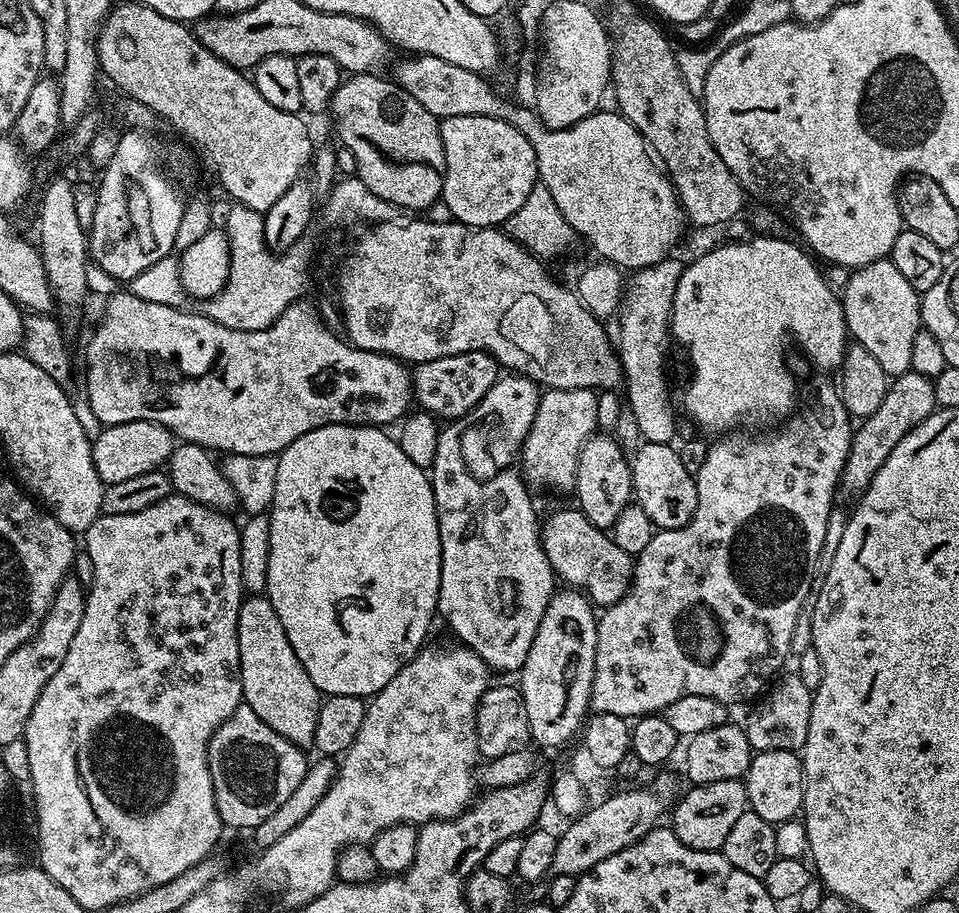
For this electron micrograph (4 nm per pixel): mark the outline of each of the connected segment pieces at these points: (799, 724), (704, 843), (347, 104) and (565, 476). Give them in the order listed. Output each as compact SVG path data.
M798 674L783 676L781 675L751 705L751 707L753 706L752 713L749 714L748 721L743 721L742 727L753 753L765 752L766 750L796 752L803 749L806 742L806 734L810 730L813 689L808 688L806 682L802 682L802 678Z
M723 779L722 782L712 782L701 785L695 785L688 792L679 797L676 804L673 805L670 820L670 827L679 841L686 846L690 846L694 850L706 850L707 852L715 852L723 849L725 840L730 829L738 822L738 818L747 811L747 796L745 794L745 786L741 779Z
M355 73L341 81L329 104L339 143L354 154L356 174L376 196L402 210L431 209L443 195L445 156L439 119L395 81L375 73Z
M553 388L540 397L536 417L524 439L522 475L533 489L553 488L571 493L583 444L597 431L598 395L591 388Z

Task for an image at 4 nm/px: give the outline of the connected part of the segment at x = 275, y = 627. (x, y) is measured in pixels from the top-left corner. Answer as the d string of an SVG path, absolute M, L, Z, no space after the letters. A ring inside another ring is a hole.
M252 594L240 601L240 609L238 610L238 658L240 659L243 703L248 704L250 710L254 710L254 714L258 714L258 718L262 718L262 722L266 722L266 726L270 726L270 730L282 734L282 738L286 738L291 744L297 744L298 747L307 749L314 738L314 726L318 724L318 710L322 703L322 693L316 689L314 682L310 682L310 674L306 674L306 666L302 666L302 662L298 662L298 654L294 654L294 646L290 646L290 638L286 638L286 630L282 630L282 618L278 618L278 610L274 610L274 606L269 602L267 595Z

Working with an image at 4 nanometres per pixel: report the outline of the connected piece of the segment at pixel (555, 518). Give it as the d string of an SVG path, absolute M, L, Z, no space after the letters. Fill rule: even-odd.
M579 507L560 508L540 529L540 545L553 572L569 589L582 592L597 609L609 608L628 592L632 585L634 558L612 541L607 531L592 525Z

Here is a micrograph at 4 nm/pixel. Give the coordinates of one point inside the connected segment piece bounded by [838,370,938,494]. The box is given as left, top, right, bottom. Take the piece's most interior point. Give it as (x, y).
(909, 399)

